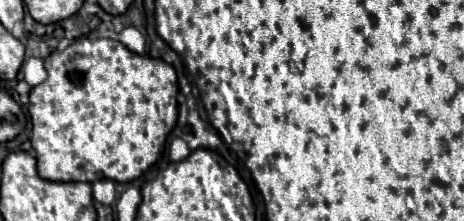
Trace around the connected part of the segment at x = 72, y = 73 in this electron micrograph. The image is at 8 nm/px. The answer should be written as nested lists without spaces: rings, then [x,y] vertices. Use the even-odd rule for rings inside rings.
[[[81,38],[65,50],[55,50],[45,58],[47,80],[29,94],[29,116],[33,124],[31,146],[37,154],[39,176],[53,182],[95,182],[109,178],[131,182],[151,168],[165,150],[165,140],[177,122],[177,74],[165,60],[139,56],[117,40]]]

